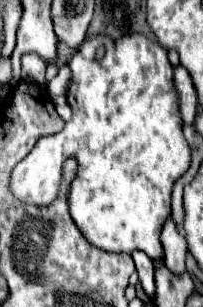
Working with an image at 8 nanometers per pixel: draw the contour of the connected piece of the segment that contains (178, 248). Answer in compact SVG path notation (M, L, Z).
M173 214L163 224L161 244L165 248L165 264L169 266L169 270L173 270L175 274L185 272L187 246L185 246L185 238L179 234L179 228L177 228L177 224L173 220Z

